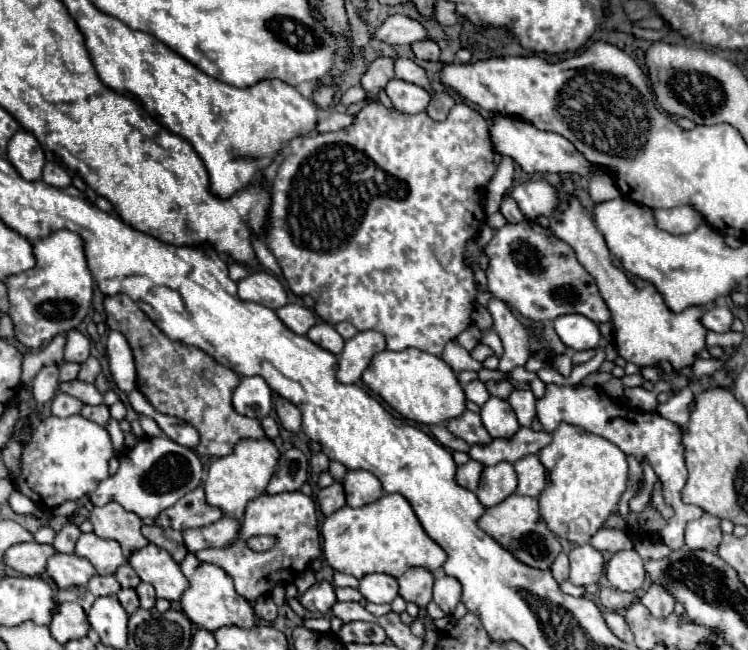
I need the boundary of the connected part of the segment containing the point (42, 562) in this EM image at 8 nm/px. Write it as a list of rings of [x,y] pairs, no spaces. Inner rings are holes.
[[[28,542],[28,544],[16,544],[12,546],[6,554],[4,554],[4,564],[14,568],[20,574],[26,576],[40,576],[46,568],[48,558],[54,554],[56,550],[48,544],[36,544],[36,542]]]

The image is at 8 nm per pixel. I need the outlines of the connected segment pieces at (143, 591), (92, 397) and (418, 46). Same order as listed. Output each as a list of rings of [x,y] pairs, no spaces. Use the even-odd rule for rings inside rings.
[[[140,582],[140,586],[136,588],[138,592],[138,598],[140,598],[140,606],[142,608],[154,608],[154,602],[156,602],[156,596],[154,596],[154,588]]]
[[[80,380],[64,382],[64,384],[60,384],[60,390],[74,396],[74,398],[78,398],[78,400],[82,400],[84,404],[90,404],[90,406],[104,404],[100,392],[92,384],[86,384],[86,382],[80,382]]]
[[[432,40],[414,42],[414,44],[412,44],[412,52],[414,52],[414,56],[420,58],[420,60],[438,62],[438,58],[440,58],[440,48],[438,48],[438,44],[432,42]]]

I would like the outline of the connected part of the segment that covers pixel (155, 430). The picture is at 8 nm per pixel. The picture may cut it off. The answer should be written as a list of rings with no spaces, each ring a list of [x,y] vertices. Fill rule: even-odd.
[[[139,415],[139,421],[144,433],[150,437],[156,437],[162,434],[159,426],[154,420],[144,415]]]

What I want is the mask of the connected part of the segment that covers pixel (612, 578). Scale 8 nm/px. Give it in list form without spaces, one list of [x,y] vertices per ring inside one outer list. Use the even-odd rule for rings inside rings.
[[[618,550],[606,562],[606,578],[618,590],[640,590],[646,582],[644,562],[636,550]]]

